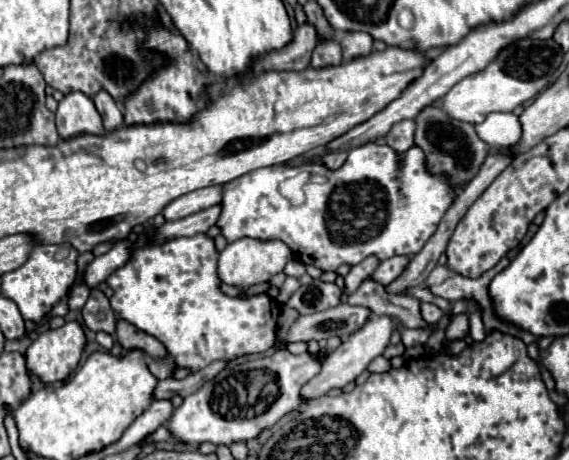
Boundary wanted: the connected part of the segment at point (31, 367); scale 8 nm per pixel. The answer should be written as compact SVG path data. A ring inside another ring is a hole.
M65 323L61 329L43 331L27 349L27 371L41 383L65 381L79 365L85 347L85 335L77 323Z

